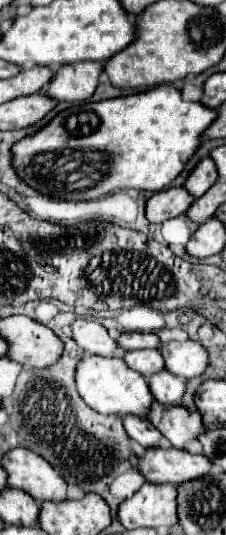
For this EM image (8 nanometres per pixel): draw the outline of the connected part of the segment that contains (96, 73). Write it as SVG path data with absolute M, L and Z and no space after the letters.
M76 62L76 64L66 64L58 70L56 78L44 88L44 92L58 102L82 102L88 100L96 86L98 78L104 70L104 62Z

